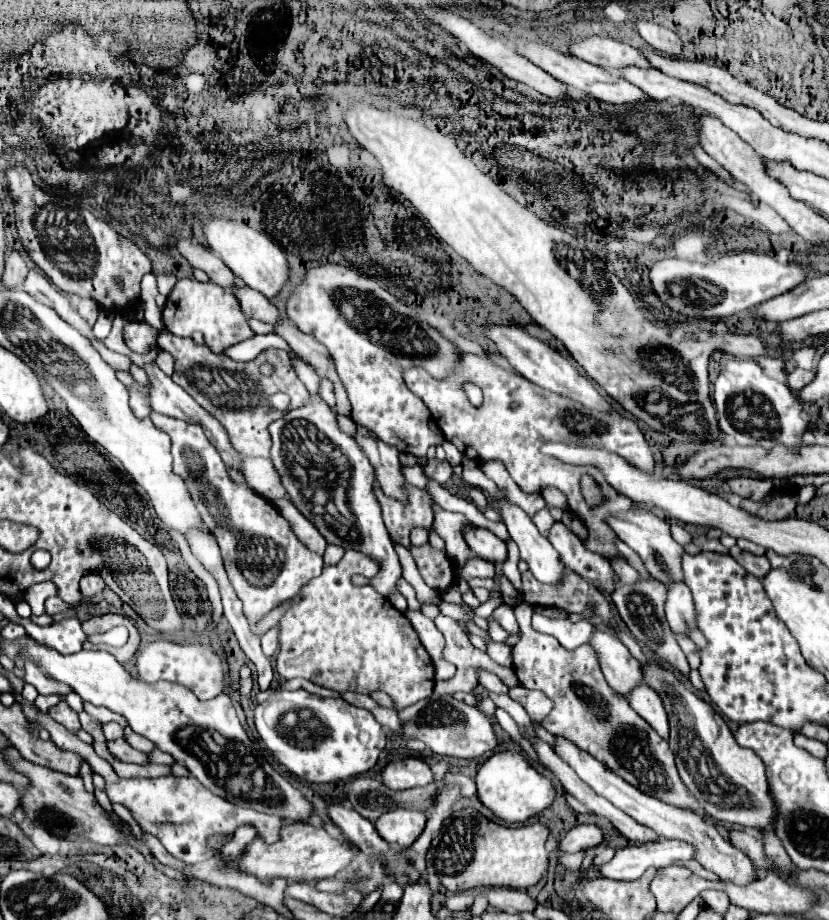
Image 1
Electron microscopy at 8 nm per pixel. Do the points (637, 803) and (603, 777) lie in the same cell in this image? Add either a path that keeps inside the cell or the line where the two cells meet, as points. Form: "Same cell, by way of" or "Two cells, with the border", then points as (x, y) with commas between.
Same cell, by way of (638, 802), (621, 786)

